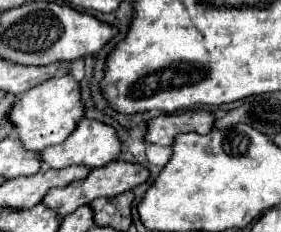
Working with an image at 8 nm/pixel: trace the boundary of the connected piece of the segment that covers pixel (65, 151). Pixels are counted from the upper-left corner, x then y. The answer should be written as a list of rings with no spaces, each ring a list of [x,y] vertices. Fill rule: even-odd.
[[[83,118],[77,122],[77,130],[57,146],[51,146],[39,154],[47,168],[59,170],[73,164],[83,164],[89,168],[103,166],[117,158],[121,152],[121,142],[115,130],[103,122]]]

